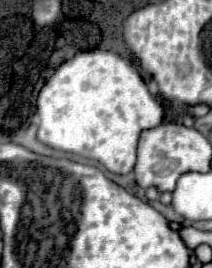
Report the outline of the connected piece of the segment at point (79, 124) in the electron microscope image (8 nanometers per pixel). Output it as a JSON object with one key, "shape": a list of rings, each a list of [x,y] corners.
{"shape":[[[81,51],[61,63],[37,95],[37,139],[53,149],[99,161],[107,171],[125,175],[137,161],[137,141],[143,129],[163,121],[163,107],[151,97],[131,61],[113,51]]]}

